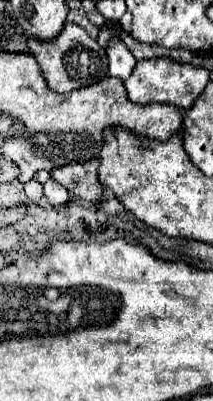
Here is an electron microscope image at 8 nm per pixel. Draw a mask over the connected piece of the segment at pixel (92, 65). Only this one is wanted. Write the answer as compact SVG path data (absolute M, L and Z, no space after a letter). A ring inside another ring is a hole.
M66 22L60 36L56 36L50 42L28 40L28 48L36 56L38 64L42 66L48 86L56 92L72 92L76 88L90 86L108 76L106 50L96 40L92 40L82 26L78 26L74 22Z

